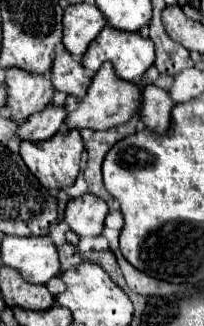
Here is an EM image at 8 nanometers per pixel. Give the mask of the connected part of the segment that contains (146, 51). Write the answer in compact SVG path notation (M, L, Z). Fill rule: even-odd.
M105 26L89 44L83 56L83 66L97 72L103 62L111 62L117 76L123 80L139 82L143 72L155 62L153 42L143 38L139 32L121 32Z

